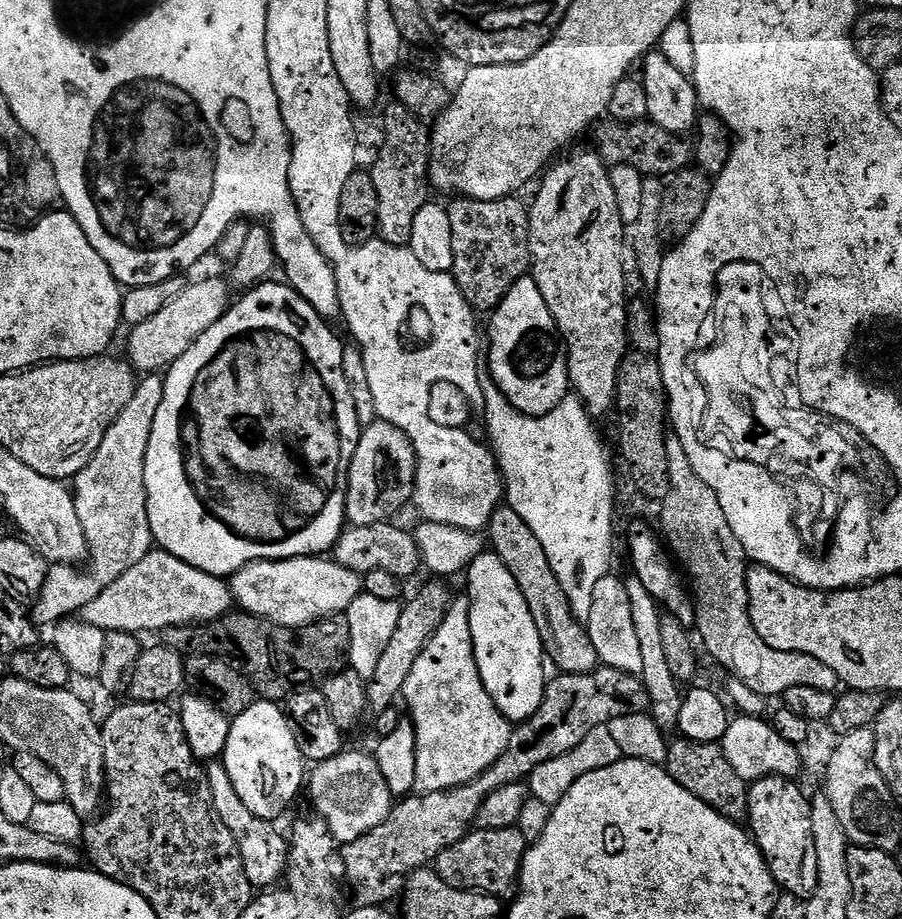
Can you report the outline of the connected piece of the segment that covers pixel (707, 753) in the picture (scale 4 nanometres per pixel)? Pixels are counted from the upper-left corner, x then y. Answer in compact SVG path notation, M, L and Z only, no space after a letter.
M676 738L676 741L673 739L668 746L666 767L670 778L674 778L678 786L690 790L694 798L710 805L714 811L721 812L727 820L740 822L747 817L749 781L738 778L734 766L726 762L726 754L720 744L694 742L683 738Z

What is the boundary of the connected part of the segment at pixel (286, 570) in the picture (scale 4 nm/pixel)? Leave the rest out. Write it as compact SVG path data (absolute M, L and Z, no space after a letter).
M296 556L293 560L259 560L239 568L231 577L233 601L243 611L252 616L260 616L278 626L301 628L307 624L315 624L321 618L332 618L337 614L347 613L348 608L362 594L361 573L346 570L332 558L320 556Z

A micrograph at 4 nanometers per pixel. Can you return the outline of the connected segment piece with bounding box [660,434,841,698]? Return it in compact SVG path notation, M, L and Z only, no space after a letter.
M672 434L667 437L666 454L668 493L662 498L661 504L664 505L660 508L660 524L664 527L663 539L679 571L688 575L690 599L694 605L694 628L700 631L705 650L726 671L732 672L728 674L765 698L783 697L784 692L794 686L811 686L813 690L835 693L841 687L841 682L838 674L834 674L826 662L818 662L818 658L810 658L806 654L774 650L766 646L762 638L758 638L754 626L746 619L745 609L741 605L739 608L728 593L732 564L728 561L724 539L727 541L730 533L726 514L722 514L722 506L718 506L712 485L698 478L688 460L689 449L679 436Z

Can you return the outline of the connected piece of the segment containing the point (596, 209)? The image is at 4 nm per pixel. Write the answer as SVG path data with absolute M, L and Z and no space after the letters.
M595 151L559 160L543 173L532 208L530 204L530 275L550 310L555 331L562 341L571 391L584 405L589 416L599 418L613 411L620 363L624 361L624 350L628 346L629 314L628 304L626 299L624 300L624 260L620 257L619 240L622 221L614 202L614 190L610 186L608 168Z

